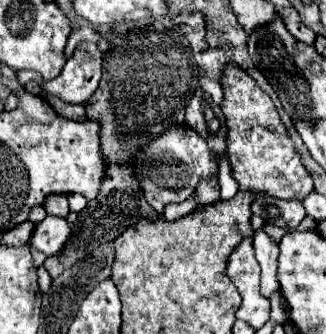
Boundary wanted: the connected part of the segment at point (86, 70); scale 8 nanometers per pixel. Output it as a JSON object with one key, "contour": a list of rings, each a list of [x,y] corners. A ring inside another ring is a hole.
{"contour":[[[81,42],[65,62],[61,74],[51,82],[43,82],[41,75],[33,70],[20,70],[16,74],[23,86],[36,81],[51,96],[57,96],[67,104],[87,104],[101,80],[101,50],[97,44]]]}

